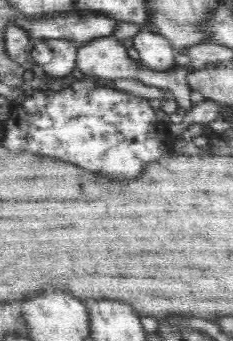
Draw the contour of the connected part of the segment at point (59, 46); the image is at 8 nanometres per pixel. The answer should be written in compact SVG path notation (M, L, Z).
M45 39L53 53L49 64L43 65L43 71L49 78L65 77L77 66L77 52L79 46L69 40Z

